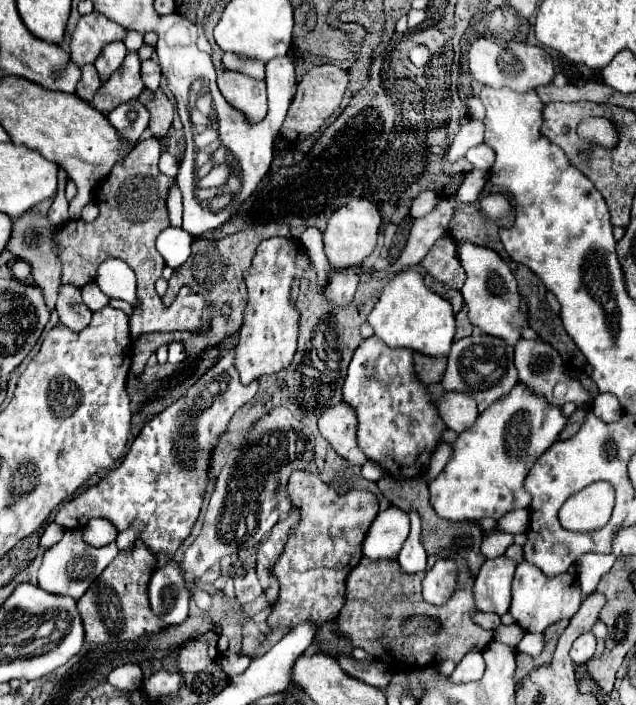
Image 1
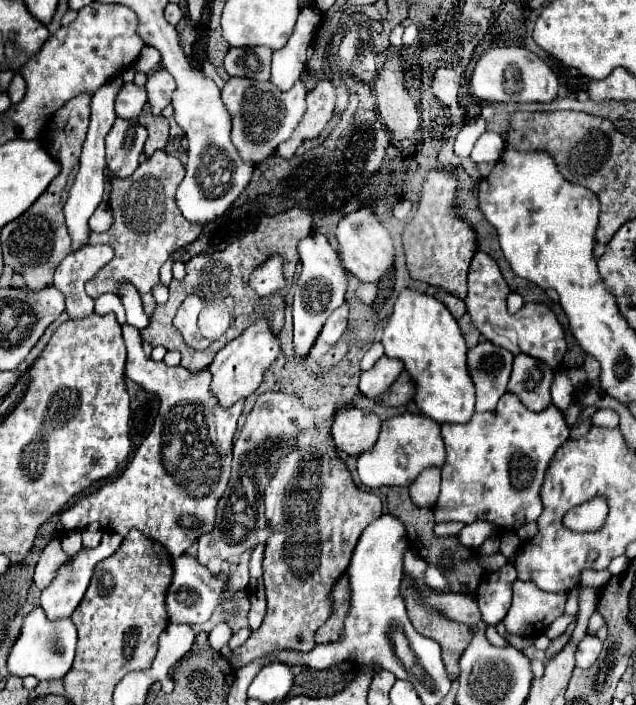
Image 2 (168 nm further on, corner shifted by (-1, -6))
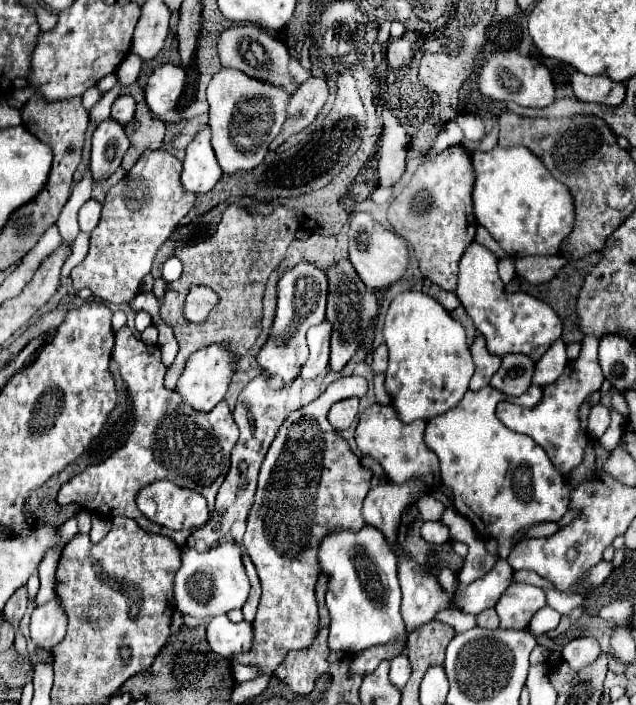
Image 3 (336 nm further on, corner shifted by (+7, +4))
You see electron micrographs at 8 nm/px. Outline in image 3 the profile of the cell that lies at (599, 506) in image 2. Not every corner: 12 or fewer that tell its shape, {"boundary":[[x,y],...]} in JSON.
{"boundary":[[467,391],[427,421],[455,509],[507,559],[521,535],[559,521],[569,485],[531,437],[495,415],[533,407]]}

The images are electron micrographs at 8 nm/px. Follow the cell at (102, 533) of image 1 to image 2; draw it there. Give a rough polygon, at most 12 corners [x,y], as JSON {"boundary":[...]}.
{"boundary":[[91,523],[83,529],[83,547],[97,547],[103,527]]}

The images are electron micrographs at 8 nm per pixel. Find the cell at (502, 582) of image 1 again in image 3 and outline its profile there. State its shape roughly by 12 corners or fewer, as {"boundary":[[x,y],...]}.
{"boundary":[[499,559],[485,577],[465,587],[455,607],[481,613],[511,585],[511,565]]}

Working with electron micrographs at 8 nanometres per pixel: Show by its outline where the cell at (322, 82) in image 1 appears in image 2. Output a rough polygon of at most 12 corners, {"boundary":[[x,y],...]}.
{"boundary":[[323,79],[307,93],[307,111],[277,147],[285,159],[315,139],[335,109],[335,87]]}

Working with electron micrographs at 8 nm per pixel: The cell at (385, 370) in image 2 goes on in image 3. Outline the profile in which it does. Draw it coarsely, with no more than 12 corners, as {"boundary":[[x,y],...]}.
{"boundary":[[387,347],[373,351],[371,369],[387,369]]}

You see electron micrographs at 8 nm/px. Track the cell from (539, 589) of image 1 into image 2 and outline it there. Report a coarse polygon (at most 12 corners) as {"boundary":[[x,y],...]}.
{"boundary":[[531,581],[513,583],[503,625],[539,635],[565,613],[567,593]]}

